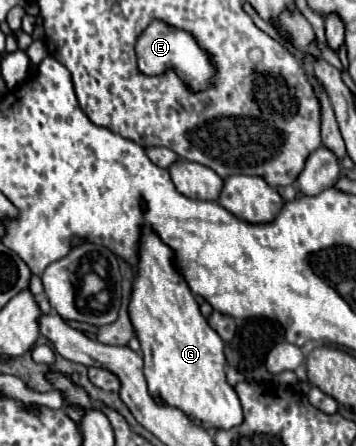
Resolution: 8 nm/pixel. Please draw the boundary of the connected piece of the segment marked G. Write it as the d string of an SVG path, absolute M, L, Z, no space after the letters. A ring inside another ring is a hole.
M143 227L139 237L137 267L129 301L129 319L141 343L145 379L151 395L159 403L181 409L195 417L205 429L229 429L243 421L243 411L235 389L225 381L225 355L221 337L209 327L199 305L177 271L175 253L153 229Z

